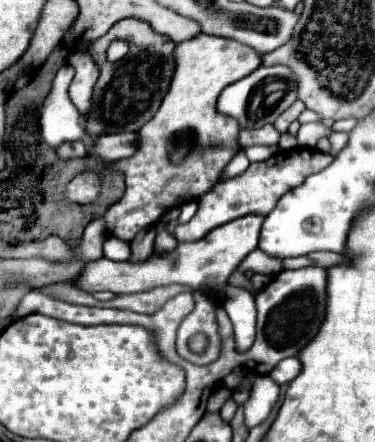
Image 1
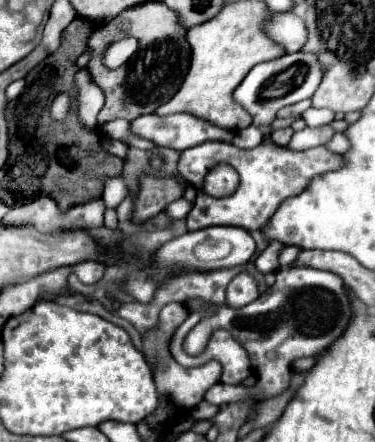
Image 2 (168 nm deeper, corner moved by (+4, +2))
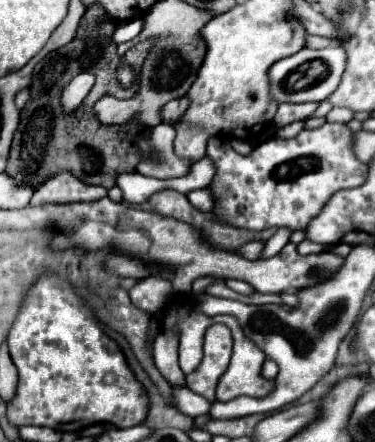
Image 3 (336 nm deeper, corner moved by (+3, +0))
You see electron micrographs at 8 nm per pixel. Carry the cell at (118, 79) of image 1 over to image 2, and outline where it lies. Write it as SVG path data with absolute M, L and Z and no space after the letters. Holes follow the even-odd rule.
M146 2L140 6L134 6L130 10L124 10L118 14L112 22L96 28L90 36L88 48L94 46L94 58L88 62L88 70L94 76L94 82L104 90L104 108L98 114L98 124L106 124L116 118L124 118L132 122L138 116L152 114L160 104L170 100L174 92L178 92L190 58L190 44L186 42L186 28L182 28L178 14L172 8L166 8L162 2ZM126 36L132 36L140 42L140 50L120 68L110 70L104 66L102 56L106 48L122 40ZM146 48L146 58L144 58ZM182 54L182 60L180 60Z

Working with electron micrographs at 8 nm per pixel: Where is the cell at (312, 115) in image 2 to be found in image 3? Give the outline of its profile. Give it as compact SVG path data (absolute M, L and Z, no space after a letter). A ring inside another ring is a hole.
M333 108L325 118L327 122L349 122L353 118L353 112L345 108Z

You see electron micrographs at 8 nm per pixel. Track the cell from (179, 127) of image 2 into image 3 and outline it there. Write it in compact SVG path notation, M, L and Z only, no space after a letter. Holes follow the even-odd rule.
M187 96L167 102L167 104L161 108L161 122L163 122L163 124L169 124L169 126L179 124L181 118L183 118L183 114L185 114L185 110L187 110L187 106L189 106Z

